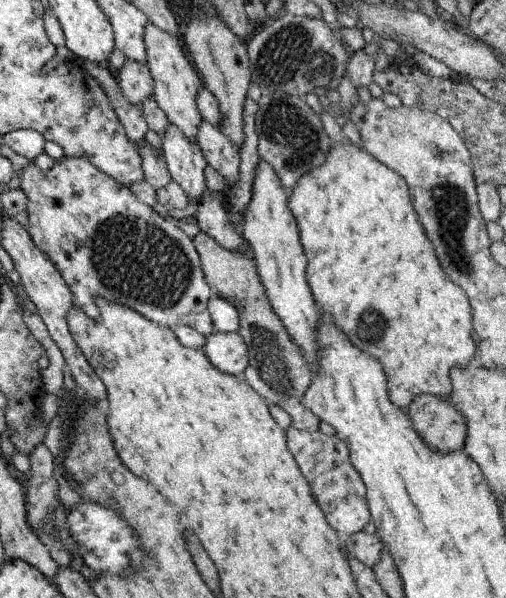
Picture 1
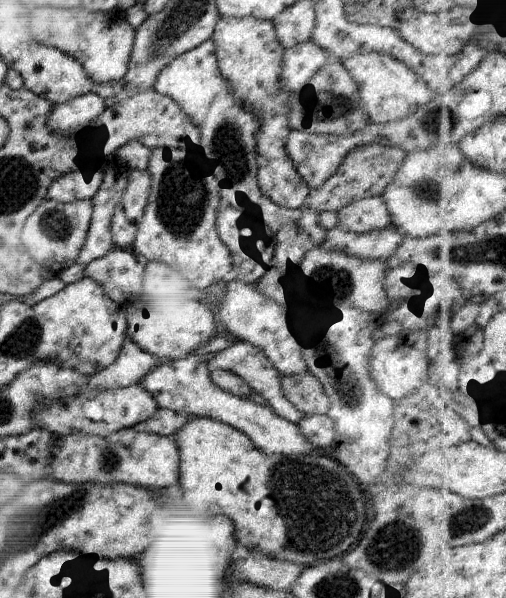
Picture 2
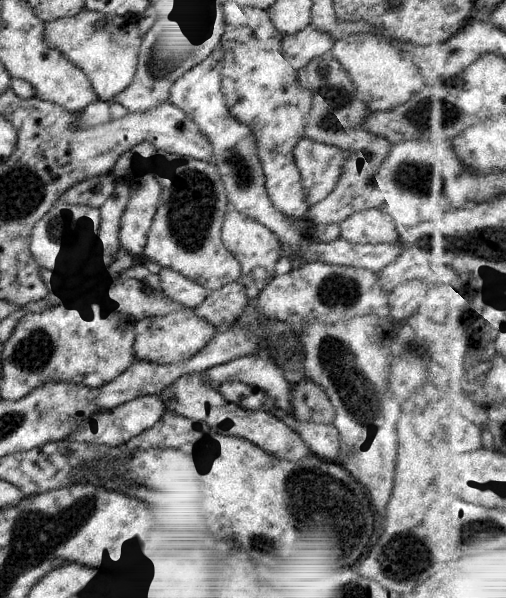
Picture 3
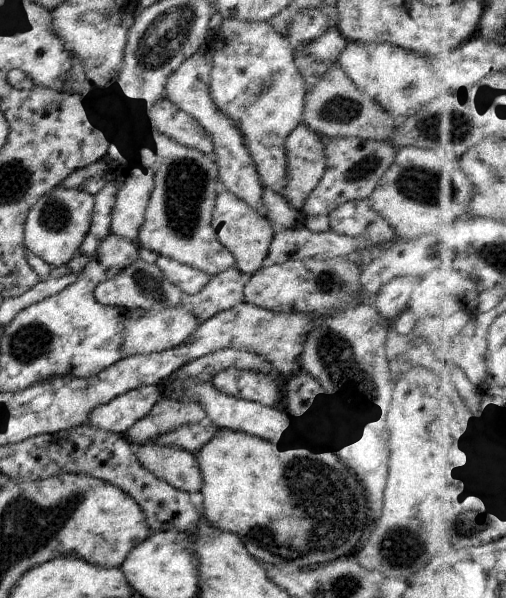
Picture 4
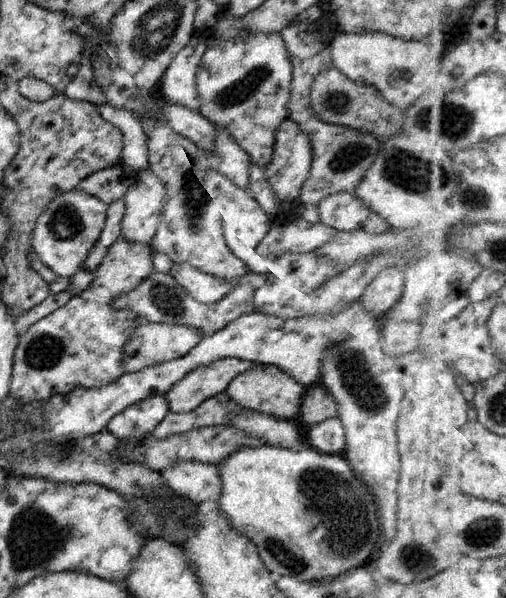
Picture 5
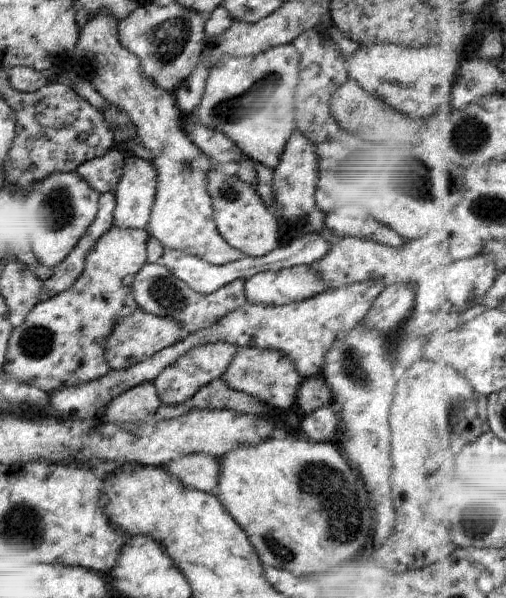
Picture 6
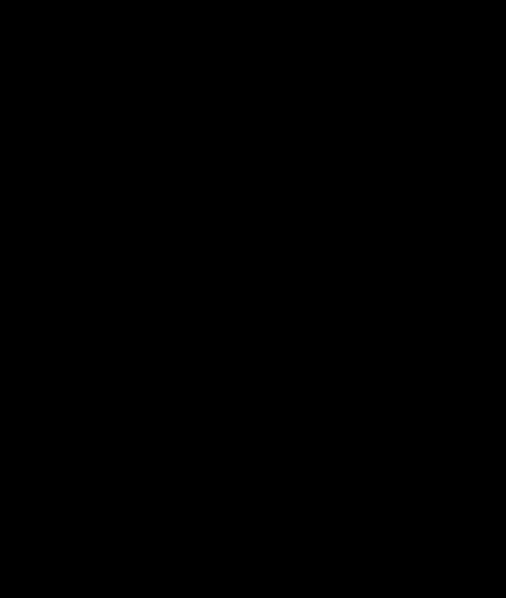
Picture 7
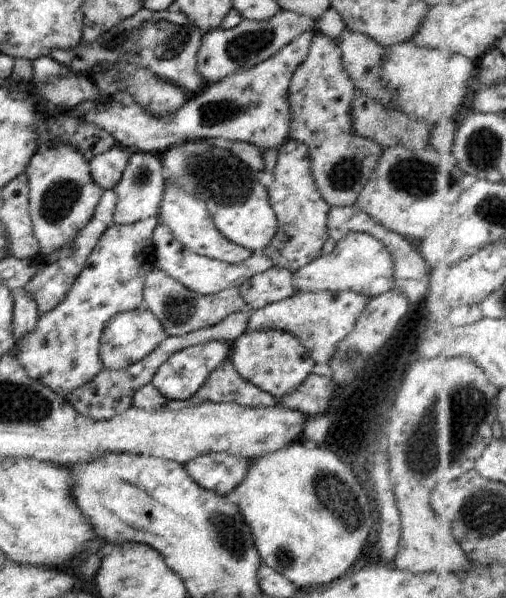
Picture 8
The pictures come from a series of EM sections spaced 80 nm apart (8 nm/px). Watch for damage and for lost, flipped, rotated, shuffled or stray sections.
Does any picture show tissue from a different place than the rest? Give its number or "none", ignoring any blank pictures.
1

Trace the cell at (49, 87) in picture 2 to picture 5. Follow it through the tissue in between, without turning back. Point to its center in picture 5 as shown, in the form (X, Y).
(32, 42)

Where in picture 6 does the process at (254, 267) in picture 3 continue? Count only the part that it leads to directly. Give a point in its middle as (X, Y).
(240, 219)

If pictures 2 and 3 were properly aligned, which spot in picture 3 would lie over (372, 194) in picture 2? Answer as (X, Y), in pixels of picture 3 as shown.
(380, 204)

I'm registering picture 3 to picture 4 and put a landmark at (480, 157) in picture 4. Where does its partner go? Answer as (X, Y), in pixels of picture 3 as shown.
(472, 147)

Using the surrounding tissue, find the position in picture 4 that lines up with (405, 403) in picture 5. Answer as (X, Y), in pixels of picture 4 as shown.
(396, 393)

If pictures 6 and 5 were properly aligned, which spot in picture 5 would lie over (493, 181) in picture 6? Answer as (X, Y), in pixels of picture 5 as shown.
(484, 171)

